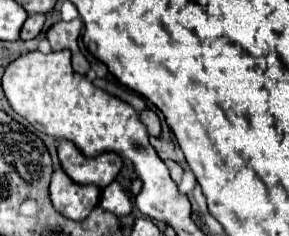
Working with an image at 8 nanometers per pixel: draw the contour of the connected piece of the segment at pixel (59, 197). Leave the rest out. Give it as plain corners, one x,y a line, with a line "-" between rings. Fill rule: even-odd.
56,170
50,182
50,198
54,208
72,220
84,220
100,200
98,186
82,186
72,182
64,170

